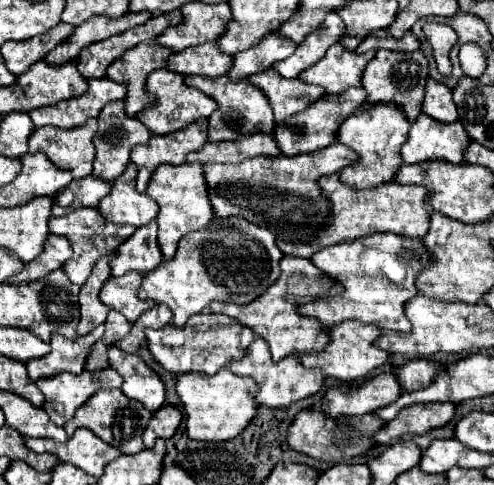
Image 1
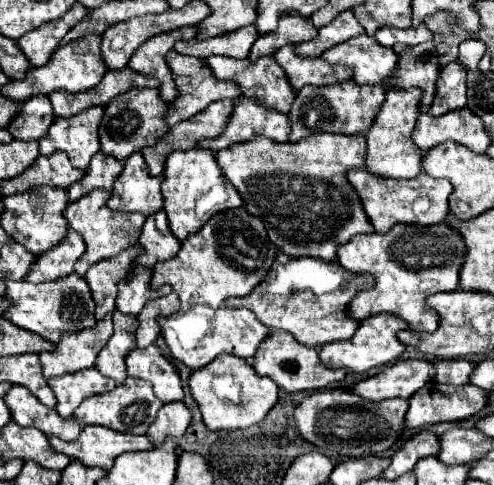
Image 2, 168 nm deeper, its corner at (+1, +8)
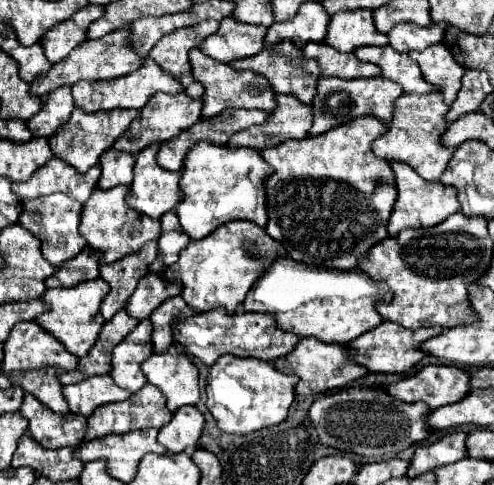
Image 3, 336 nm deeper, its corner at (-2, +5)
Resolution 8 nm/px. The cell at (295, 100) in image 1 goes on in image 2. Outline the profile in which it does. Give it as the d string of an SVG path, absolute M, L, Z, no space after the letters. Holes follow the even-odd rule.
M284 46L272 56L286 72L290 86L294 92L300 92L306 84L312 86L328 86L328 84L338 84L344 82L352 76L352 70L342 68L342 66L330 66L322 58L298 58L294 54L294 46Z

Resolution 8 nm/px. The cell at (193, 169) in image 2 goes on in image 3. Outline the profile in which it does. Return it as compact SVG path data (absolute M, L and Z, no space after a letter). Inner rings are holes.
M199 143L195 145L183 165L181 175L181 191L185 199L177 205L177 215L183 231L191 239L203 239L215 227L245 219L253 221L259 227L267 225L267 193L265 181L271 177L269 165L263 161L261 153L249 147L229 147L215 143Z

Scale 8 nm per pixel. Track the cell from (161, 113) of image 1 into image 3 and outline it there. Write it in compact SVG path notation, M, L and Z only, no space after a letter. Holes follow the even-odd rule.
M199 49L191 51L193 77L205 85L203 95L203 117L213 117L227 107L245 107L245 109L275 109L275 91L271 91L271 83L267 77L255 71L235 71L231 65L219 63L209 55L203 55Z

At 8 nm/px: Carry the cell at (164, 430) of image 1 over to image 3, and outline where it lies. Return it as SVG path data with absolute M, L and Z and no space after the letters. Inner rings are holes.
M181 407L173 413L171 423L159 431L159 443L171 453L181 453L187 447L195 447L205 427L205 417L197 407Z

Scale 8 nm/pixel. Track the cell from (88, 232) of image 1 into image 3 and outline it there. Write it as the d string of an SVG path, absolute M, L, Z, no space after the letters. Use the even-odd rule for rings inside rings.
M113 187L111 191L99 191L95 189L85 203L79 233L87 239L89 247L95 251L101 251L101 263L113 263L127 255L133 255L139 251L147 241L159 239L161 235L161 223L155 219L147 219L147 215L139 215L139 211L127 207L125 195L129 187Z

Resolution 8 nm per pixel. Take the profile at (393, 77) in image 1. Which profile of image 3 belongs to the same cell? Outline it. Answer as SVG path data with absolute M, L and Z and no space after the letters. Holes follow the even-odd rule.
M443 43L431 45L423 51L411 51L409 57L419 63L423 77L435 85L445 95L445 103L451 105L459 93L465 67L455 61Z

